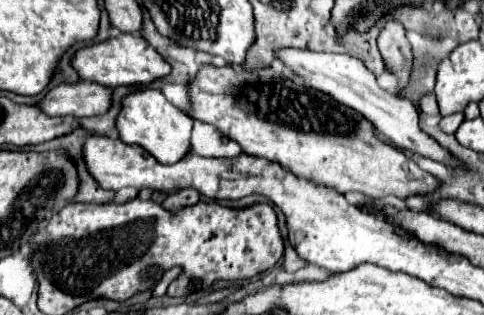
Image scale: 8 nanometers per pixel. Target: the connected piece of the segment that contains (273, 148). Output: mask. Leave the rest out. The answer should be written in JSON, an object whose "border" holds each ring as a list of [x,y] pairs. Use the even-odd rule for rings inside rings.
{"border":[[[204,66],[188,84],[190,116],[212,124],[224,136],[238,142],[244,152],[280,162],[286,170],[302,176],[318,186],[332,188],[340,194],[362,192],[364,196],[376,200],[386,196],[396,196],[406,200],[410,196],[426,196],[440,188],[440,180],[430,172],[422,170],[412,158],[392,144],[380,140],[374,132],[370,120],[366,120],[356,110],[336,102],[332,96],[294,82],[292,78],[264,78],[252,70],[236,66]]]}

